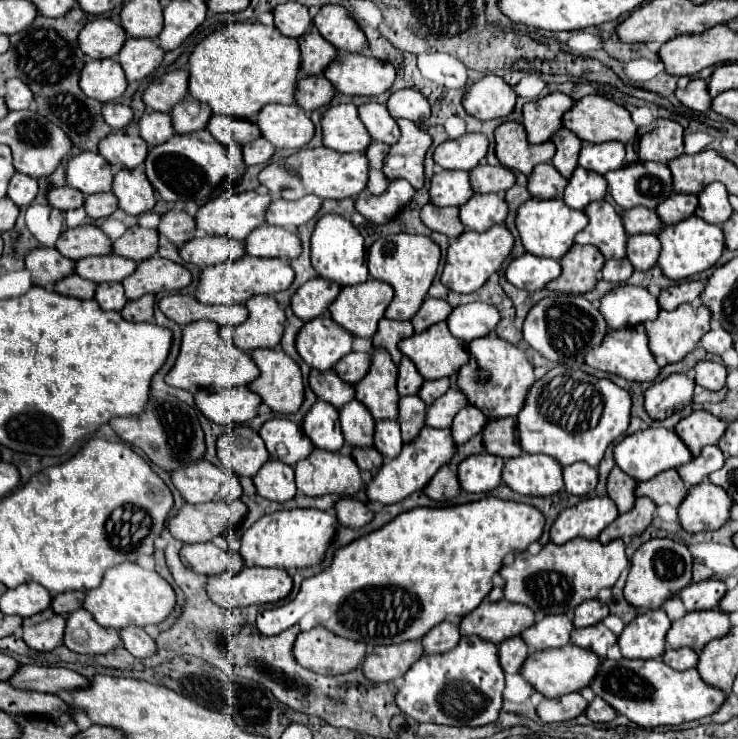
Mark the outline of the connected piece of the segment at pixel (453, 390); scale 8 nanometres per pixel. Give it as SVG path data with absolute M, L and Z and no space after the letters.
M450 387L450 391L446 391L446 395L442 395L440 399L436 399L426 413L426 425L428 427L436 427L436 429L448 429L454 415L466 407L466 397L462 395L462 391L458 391L458 387Z

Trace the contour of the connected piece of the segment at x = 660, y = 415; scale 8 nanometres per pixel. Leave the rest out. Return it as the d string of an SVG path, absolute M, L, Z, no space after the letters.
M670 375L668 379L654 383L644 393L644 409L654 421L662 421L692 403L694 387L696 381L690 375Z

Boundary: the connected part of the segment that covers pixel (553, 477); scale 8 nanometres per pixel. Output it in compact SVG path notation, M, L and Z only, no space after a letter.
M518 455L506 461L502 479L520 495L548 497L564 489L562 465L548 455Z

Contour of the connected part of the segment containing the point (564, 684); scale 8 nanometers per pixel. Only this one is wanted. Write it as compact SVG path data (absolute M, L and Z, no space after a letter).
M568 643L566 647L558 647L558 651L534 651L528 655L526 663L522 665L522 677L544 697L562 697L566 693L580 691L590 685L590 679L598 673L600 667L600 657L594 655L592 651L574 647Z

